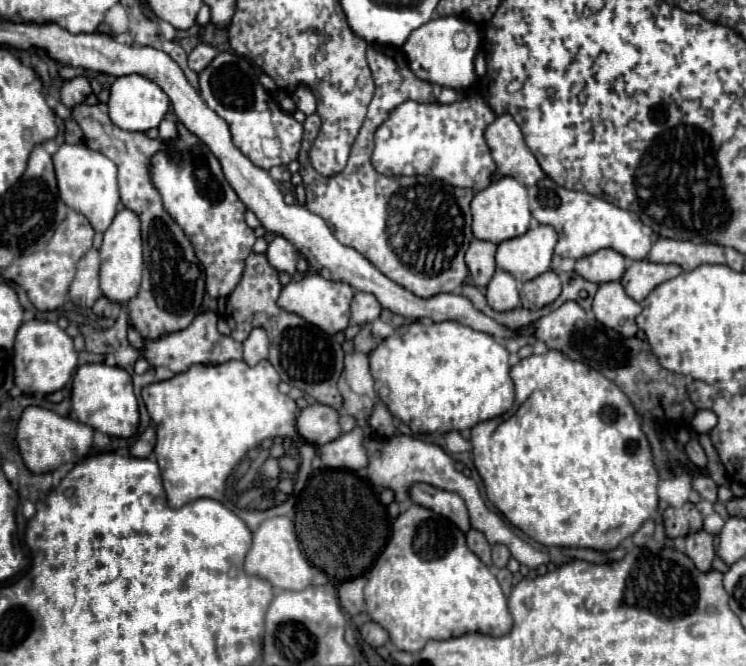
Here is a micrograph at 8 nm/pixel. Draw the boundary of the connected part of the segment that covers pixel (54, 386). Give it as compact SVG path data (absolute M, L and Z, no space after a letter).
M27 321L19 327L13 349L13 367L15 367L15 385L23 393L49 395L59 391L77 369L77 351L73 339L51 321Z

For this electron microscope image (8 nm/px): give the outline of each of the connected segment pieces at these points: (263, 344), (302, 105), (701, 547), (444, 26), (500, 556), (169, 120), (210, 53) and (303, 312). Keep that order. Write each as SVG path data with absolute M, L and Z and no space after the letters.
M253 329L251 335L247 337L247 341L243 343L245 347L245 353L243 353L243 361L249 365L249 367L255 367L259 361L267 359L267 351L269 351L269 341L267 341L267 335L263 329Z
M297 87L297 91L293 93L293 101L297 105L297 109L301 109L305 115L313 115L315 107L317 107L317 99L315 95L307 89L307 87Z
M697 531L693 535L685 537L685 545L687 545L687 555L693 559L695 567L703 573L713 569L713 559L715 559L715 549L713 549L713 539L707 531Z
M437 17L413 31L403 45L403 51L407 55L411 71L429 83L437 83L441 87L451 87L455 91L465 91L469 89L477 75L473 67L473 59L477 55L481 38L478 26L469 23L467 19L457 19L457 17Z
M493 545L493 563L495 563L495 567L499 567L499 569L505 567L509 557L511 557L511 553L505 545Z
M169 112L163 121L161 121L158 131L162 140L178 138L178 131L176 128L177 117L173 112Z
M197 45L191 53L189 53L189 67L195 71L195 73L199 73L199 71L203 71L211 61L213 61L213 57L217 55L217 51L211 47L211 45Z
M303 273L295 275L291 283L281 289L277 305L289 313L301 315L307 323L313 323L315 327L329 331L329 335L337 335L345 331L351 321L351 311L349 311L351 299L353 299L353 289L347 283L323 279L319 273Z

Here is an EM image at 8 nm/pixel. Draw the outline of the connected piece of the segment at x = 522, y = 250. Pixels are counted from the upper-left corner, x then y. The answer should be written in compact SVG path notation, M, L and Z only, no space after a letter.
M539 225L537 229L529 229L517 239L501 243L495 261L499 269L511 273L517 281L525 283L549 271L555 245L557 231L553 231L553 227L549 225Z

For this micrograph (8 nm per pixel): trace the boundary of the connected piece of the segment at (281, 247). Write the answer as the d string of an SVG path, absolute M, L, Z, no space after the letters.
M277 235L267 249L267 259L271 263L271 267L275 267L277 271L285 271L285 273L295 273L295 265L299 259L299 251L297 247L293 247L285 237Z

